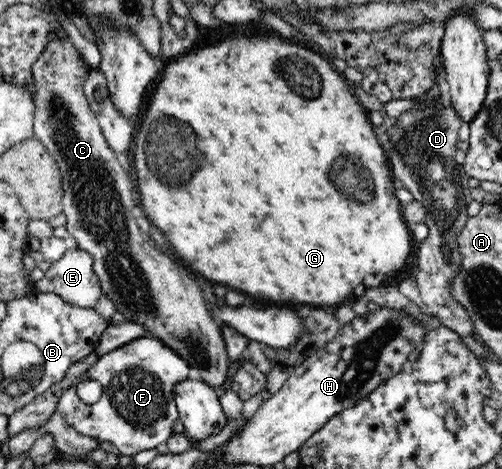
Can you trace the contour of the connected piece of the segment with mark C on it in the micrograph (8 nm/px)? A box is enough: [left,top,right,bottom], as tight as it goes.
[32,33,233,391]

